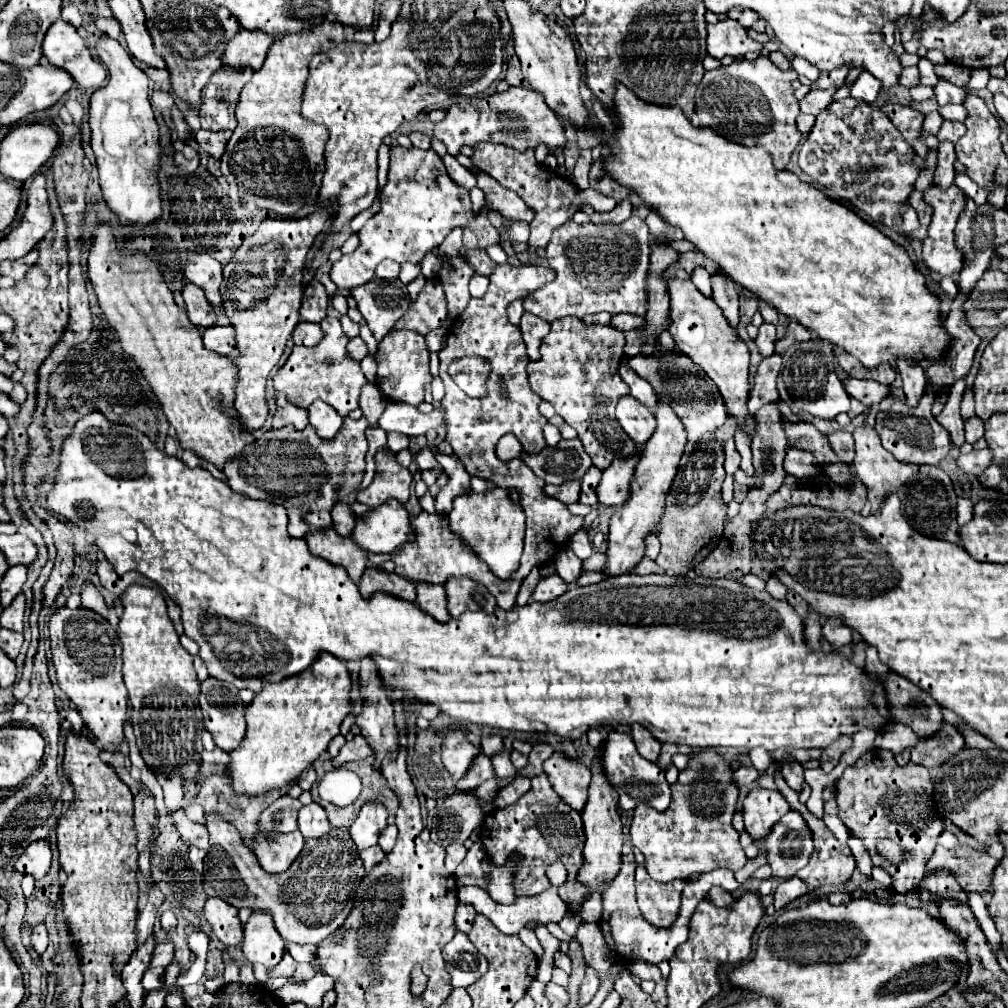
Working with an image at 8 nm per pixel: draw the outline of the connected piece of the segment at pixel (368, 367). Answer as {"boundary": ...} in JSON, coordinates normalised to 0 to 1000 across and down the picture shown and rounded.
{"boundary":[[[365,352],[357,359],[359,369],[366,379],[373,380],[374,359],[370,352]]]}

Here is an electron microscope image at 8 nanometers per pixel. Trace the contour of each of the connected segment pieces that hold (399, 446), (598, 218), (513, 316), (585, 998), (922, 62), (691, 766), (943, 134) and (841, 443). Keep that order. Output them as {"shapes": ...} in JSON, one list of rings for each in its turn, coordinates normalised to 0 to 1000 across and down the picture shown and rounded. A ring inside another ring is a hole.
{"shapes":[[[[385,429],[384,442],[388,447],[395,449],[396,447],[406,443],[406,435],[394,429]]],[[[617,198],[613,200],[613,204],[607,208],[607,210],[601,210],[601,212],[587,212],[587,220],[589,222],[595,222],[595,220],[619,220],[621,216],[627,214],[627,200],[625,198]]],[[[510,298],[506,304],[504,304],[504,317],[514,323],[516,321],[516,313],[520,312],[520,306],[518,306],[518,298]]],[[[581,960],[581,970],[575,978],[575,998],[581,998],[589,990],[589,986],[593,984],[593,978],[595,978],[593,964],[589,960]]],[[[914,57],[911,62],[911,66],[913,71],[913,83],[927,86],[931,81],[927,64],[919,57]]],[[[702,742],[702,744],[692,744],[685,754],[683,760],[675,766],[671,778],[667,782],[667,796],[663,804],[653,806],[647,804],[645,800],[631,800],[625,827],[627,835],[637,847],[641,849],[641,863],[651,875],[667,875],[671,871],[683,873],[687,867],[696,867],[696,865],[706,865],[710,861],[724,861],[732,863],[740,857],[740,847],[732,835],[732,825],[726,819],[726,810],[730,806],[732,798],[732,780],[728,778],[728,764],[726,756],[720,754],[714,748],[714,742]],[[702,792],[702,800],[692,800],[696,794]]],[[[937,121],[935,127],[933,127],[933,131],[929,133],[929,137],[931,137],[933,141],[937,141],[937,139],[948,141],[948,139],[954,137],[956,133],[958,133],[958,125],[956,125],[954,121]]],[[[829,427],[827,431],[821,431],[821,438],[825,440],[825,446],[835,454],[845,458],[847,454],[847,435],[841,427]]]]}

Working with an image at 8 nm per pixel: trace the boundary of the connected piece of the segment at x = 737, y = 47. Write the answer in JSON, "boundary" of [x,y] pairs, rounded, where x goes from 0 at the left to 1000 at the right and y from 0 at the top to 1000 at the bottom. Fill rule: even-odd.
{"boundary":[[[716,20],[710,24],[702,24],[702,54],[708,58],[718,58],[728,56],[732,58],[734,54],[746,52],[746,50],[756,50],[756,44],[746,40],[742,36],[742,30],[732,24],[730,20]]]}

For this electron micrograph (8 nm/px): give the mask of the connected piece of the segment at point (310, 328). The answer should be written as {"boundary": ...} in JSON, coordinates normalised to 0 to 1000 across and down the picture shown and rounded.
{"boundary":[[[298,319],[290,331],[290,337],[292,337],[292,341],[298,341],[298,343],[313,343],[319,337],[319,333],[321,333],[321,329],[319,329],[317,321]]]}

